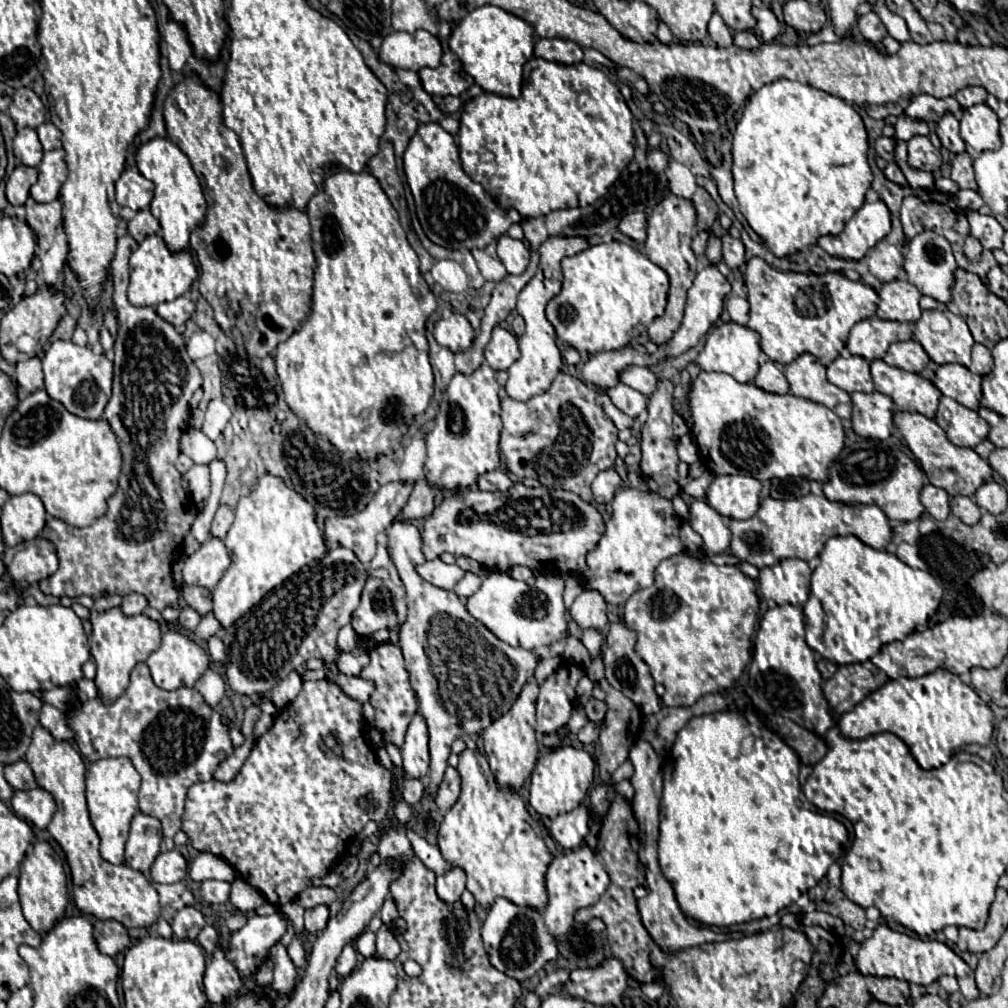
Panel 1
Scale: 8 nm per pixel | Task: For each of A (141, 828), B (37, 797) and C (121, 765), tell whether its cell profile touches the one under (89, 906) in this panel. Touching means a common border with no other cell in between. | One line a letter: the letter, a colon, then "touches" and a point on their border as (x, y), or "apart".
A: touches (134, 868)
B: touches (53, 800)
C: touches (93, 825)

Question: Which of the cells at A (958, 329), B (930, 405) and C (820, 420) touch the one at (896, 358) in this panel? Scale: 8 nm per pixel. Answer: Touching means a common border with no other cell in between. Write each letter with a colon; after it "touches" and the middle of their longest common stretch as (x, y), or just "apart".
A: touches (923, 349)
B: touches (900, 368)
C: apart

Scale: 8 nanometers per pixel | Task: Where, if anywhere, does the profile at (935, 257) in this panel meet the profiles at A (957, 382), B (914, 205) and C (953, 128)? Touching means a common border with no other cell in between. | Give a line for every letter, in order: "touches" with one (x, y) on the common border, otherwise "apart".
A: apart
B: touches (943, 236)
C: apart

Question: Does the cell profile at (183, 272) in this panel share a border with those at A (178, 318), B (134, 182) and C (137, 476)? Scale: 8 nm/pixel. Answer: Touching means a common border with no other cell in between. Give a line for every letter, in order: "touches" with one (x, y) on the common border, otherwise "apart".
A: touches (172, 300)
B: apart
C: touches (128, 284)

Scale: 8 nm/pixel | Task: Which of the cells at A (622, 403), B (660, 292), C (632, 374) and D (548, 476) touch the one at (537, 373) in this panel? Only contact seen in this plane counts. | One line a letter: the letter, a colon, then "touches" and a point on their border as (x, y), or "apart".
A: apart
B: touches (560, 290)
C: apart
D: touches (535, 394)

